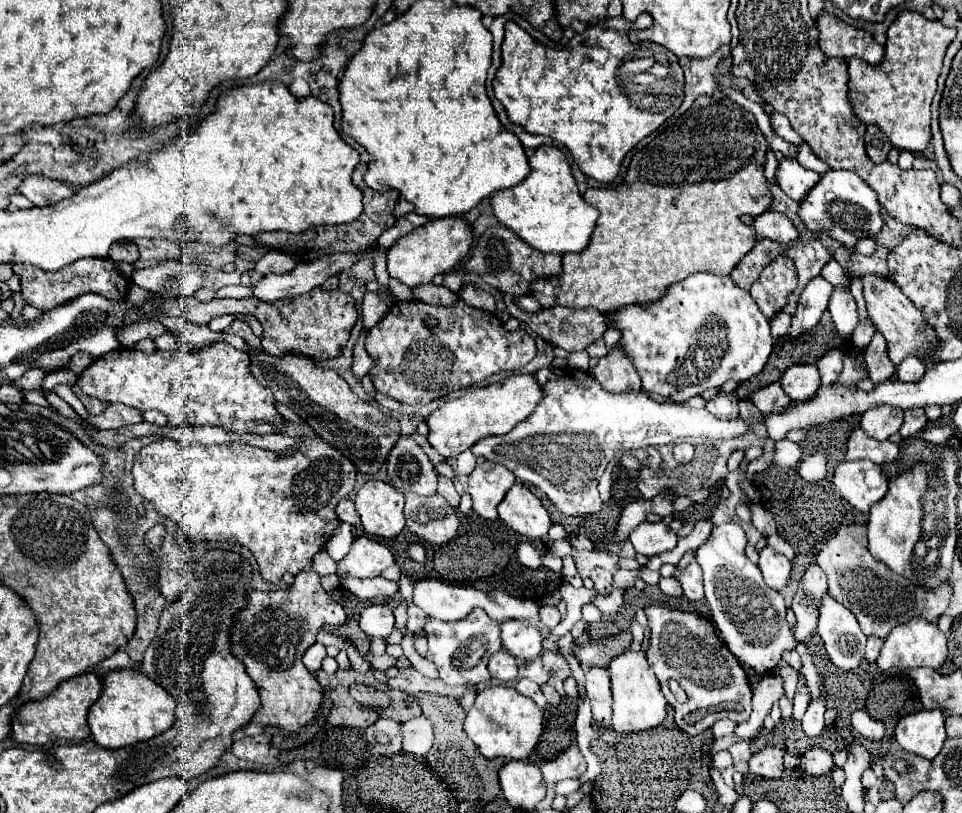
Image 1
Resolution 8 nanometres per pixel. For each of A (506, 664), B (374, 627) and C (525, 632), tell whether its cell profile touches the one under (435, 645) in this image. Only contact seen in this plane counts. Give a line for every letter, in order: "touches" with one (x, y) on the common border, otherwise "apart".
A: touches (486, 663)
B: apart
C: touches (500, 635)

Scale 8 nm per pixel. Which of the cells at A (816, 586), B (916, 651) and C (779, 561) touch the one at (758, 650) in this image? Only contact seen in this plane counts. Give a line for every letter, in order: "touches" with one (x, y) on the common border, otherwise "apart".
A: touches (794, 636)
B: apart
C: touches (764, 580)

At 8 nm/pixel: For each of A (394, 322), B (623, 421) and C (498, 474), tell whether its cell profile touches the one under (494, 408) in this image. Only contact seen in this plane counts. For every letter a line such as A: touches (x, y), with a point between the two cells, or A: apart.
A: touches (473, 386)
B: touches (517, 422)
C: apart

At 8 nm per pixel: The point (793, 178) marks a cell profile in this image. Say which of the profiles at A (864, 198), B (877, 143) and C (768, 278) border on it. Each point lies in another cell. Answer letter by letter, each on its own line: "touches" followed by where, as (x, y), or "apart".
A: touches (811, 188)
B: apart
C: apart

